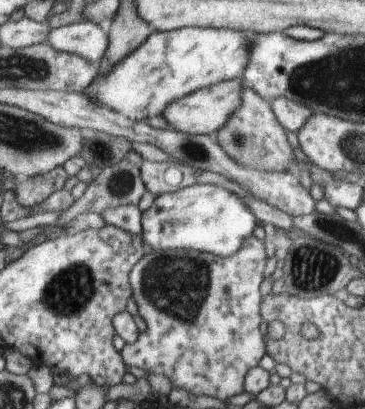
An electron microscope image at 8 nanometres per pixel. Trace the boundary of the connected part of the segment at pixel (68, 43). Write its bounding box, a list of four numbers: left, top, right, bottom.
[48,20,108,64]

